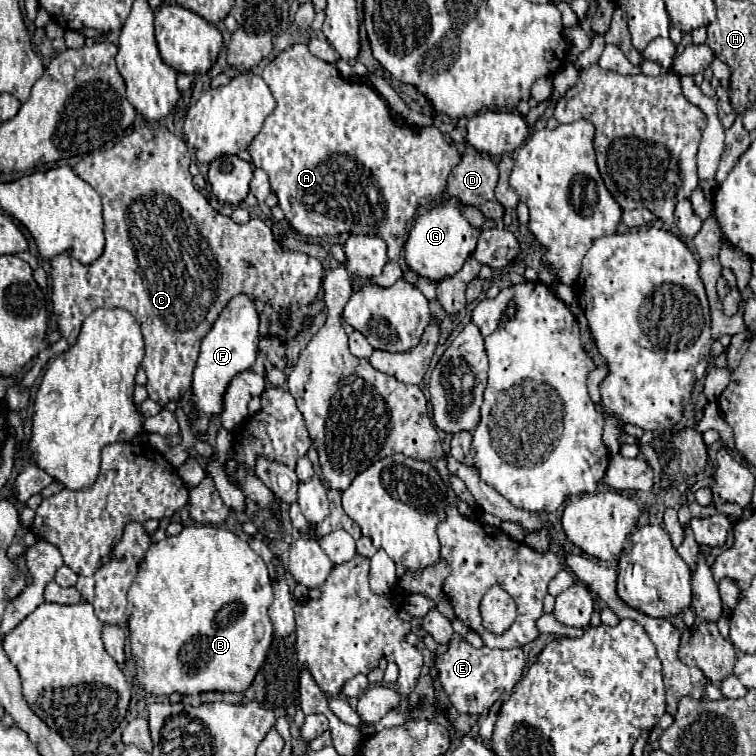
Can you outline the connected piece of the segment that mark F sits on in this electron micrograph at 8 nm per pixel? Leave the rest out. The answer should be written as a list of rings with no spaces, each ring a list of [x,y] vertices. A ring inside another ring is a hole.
[[[236,295],[230,299],[228,307],[220,313],[218,321],[210,329],[210,333],[202,339],[200,355],[192,375],[192,395],[190,405],[196,411],[196,419],[192,419],[192,427],[198,433],[208,429],[208,423],[214,415],[220,415],[224,409],[224,393],[228,383],[242,371],[250,369],[256,361],[258,353],[258,313],[248,295]]]

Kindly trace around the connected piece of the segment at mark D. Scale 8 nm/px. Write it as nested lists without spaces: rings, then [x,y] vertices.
[[[464,153],[448,175],[448,195],[478,209],[482,203],[494,199],[496,181],[498,169],[490,155]]]

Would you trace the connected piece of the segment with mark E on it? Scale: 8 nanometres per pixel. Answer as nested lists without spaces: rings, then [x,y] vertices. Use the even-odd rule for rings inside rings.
[[[450,641],[448,651],[442,655],[436,655],[436,667],[440,669],[440,679],[444,693],[448,695],[450,703],[458,713],[468,715],[482,715],[488,711],[504,693],[510,693],[512,687],[518,683],[518,679],[524,673],[526,659],[520,647],[516,649],[490,649],[480,647],[474,649],[466,641]]]

